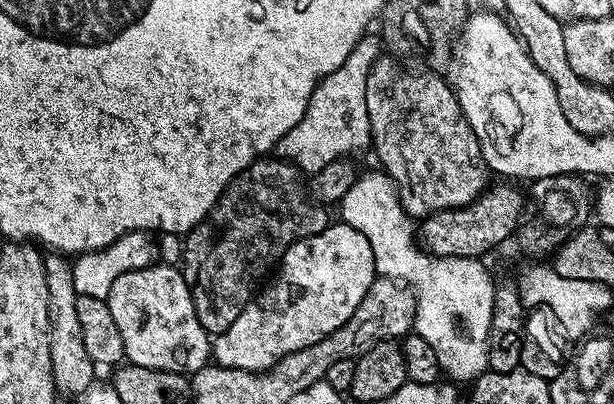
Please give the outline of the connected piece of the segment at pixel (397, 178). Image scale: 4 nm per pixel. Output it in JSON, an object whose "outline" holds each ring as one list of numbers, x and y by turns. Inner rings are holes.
{"outline":[[391,53,380,54,376,60,365,81,365,109,369,113,369,125,371,126,371,143,375,147,375,155,379,158,379,163,382,170,391,179,395,185,395,192,399,194,401,205,407,210,408,215,412,217,426,217,444,211,445,209,453,209,454,207,464,207,479,196,482,191,487,190,489,186,489,172,487,170,487,162,483,160,481,153,481,145,477,141,477,137,473,133,473,129,469,125,469,121,465,121,465,117,461,113,461,105,457,101,455,91,451,88,450,82,446,78,443,79,435,71,411,71,411,67,407,63,402,63,399,59,394,59,393,56,387,55]]}

